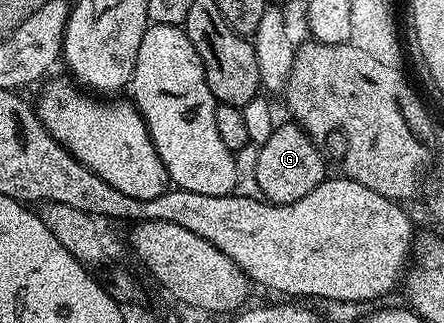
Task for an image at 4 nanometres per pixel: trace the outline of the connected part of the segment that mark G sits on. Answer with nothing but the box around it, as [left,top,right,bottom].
[255,123,325,205]

